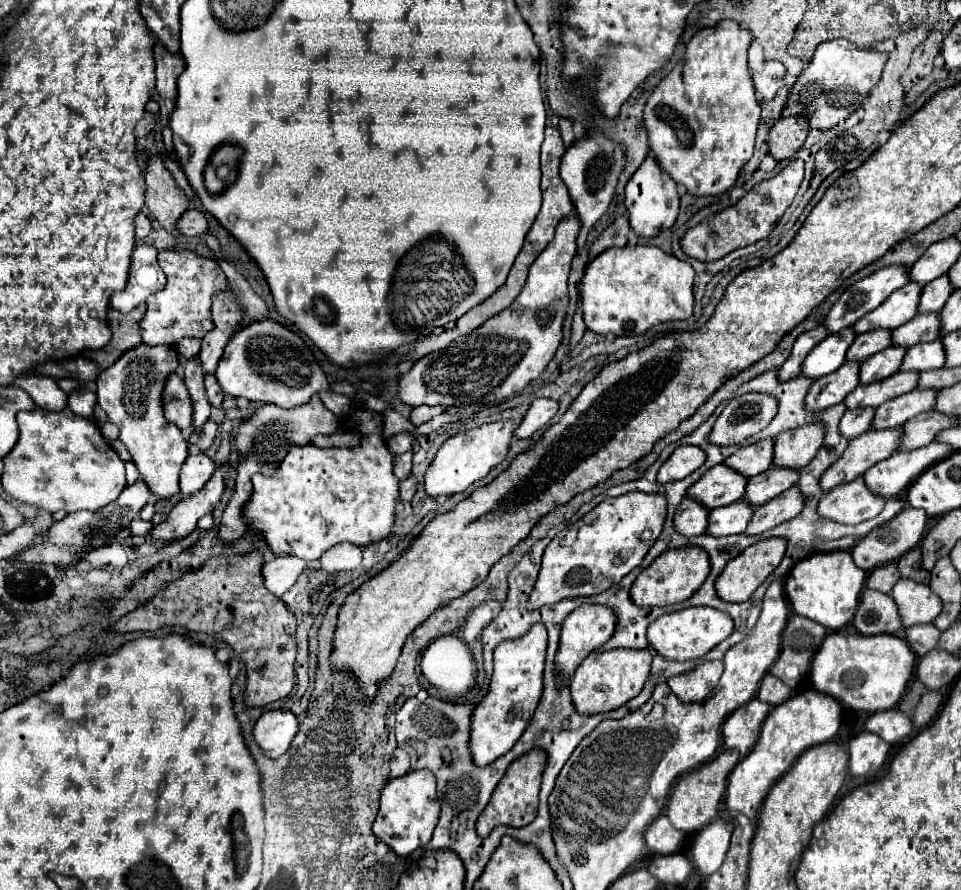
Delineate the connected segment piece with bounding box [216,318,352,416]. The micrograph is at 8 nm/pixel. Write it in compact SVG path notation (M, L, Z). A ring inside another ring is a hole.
M270 318L252 322L232 336L218 362L216 378L226 394L242 396L252 402L270 402L282 408L292 408L310 400L312 394L320 394L322 402L336 416L346 414L342 412L344 408L352 408L350 398L344 398L328 390L326 376L310 348L304 344L304 340L290 328Z

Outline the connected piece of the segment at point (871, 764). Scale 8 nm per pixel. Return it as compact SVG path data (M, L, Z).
M862 732L856 738L850 740L850 776L868 776L876 772L886 756L888 756L890 744L886 744L880 736L874 736L872 732Z

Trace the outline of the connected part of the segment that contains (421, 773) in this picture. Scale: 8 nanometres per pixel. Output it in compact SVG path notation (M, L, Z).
M414 770L390 780L380 794L380 812L374 820L372 832L386 842L398 856L408 856L430 842L432 830L440 818L440 802L436 796L436 780L428 770Z

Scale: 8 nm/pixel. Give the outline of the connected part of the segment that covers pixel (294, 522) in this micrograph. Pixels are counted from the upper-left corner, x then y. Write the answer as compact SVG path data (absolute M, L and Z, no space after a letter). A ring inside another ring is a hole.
M354 406L346 416L342 416L342 424L346 430L354 430L360 434L360 444L352 448L316 448L312 444L306 446L290 446L288 454L280 462L278 470L272 476L254 474L252 484L254 492L250 500L244 504L242 516L246 518L246 524L260 532L268 548L276 556L298 556L306 562L318 560L322 552L332 548L340 542L350 542L356 546L368 546L374 542L380 542L390 536L394 518L396 518L396 504L400 502L400 480L394 474L392 460L386 446L386 438L382 434L384 430L384 416L372 410L366 410L364 406Z

